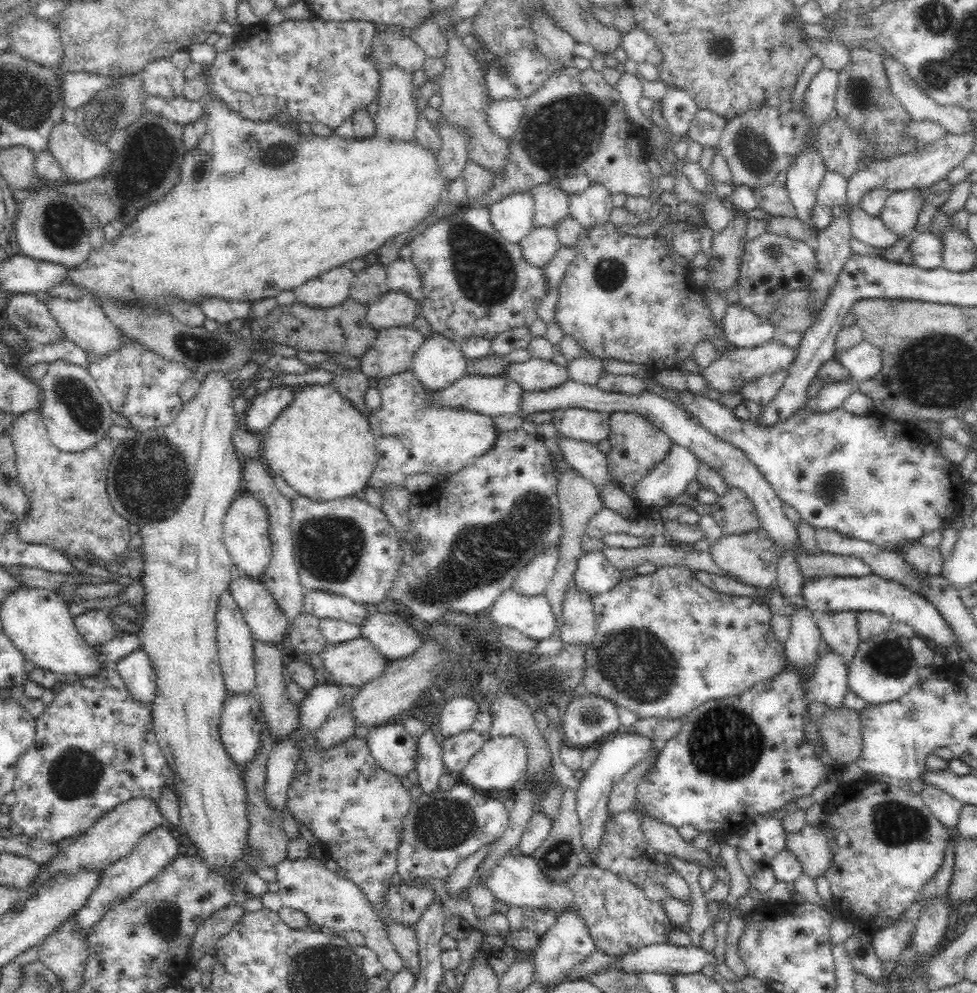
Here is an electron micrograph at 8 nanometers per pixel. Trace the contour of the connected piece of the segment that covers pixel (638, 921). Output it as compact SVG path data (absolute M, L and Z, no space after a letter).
M508 853L489 870L485 885L509 907L552 909L556 916L564 909L578 911L588 925L595 948L612 957L637 951L643 946L668 943L668 933L674 929L674 923L668 919L662 904L646 898L637 884L618 878L600 866L580 866L568 882L548 880L539 868L530 855Z

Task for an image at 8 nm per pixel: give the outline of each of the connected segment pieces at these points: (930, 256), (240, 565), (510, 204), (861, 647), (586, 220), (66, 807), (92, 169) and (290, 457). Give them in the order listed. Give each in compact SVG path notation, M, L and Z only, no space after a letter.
M929 231L923 234L916 233L909 239L908 252L913 264L923 269L935 269L941 266L942 239Z
M242 490L234 502L231 502L226 516L222 518L222 532L230 558L241 575L261 580L264 570L270 564L273 544L269 535L267 512L260 501L253 494Z
M528 190L509 194L487 209L494 229L510 243L519 244L535 228L534 199Z
M892 629L858 644L854 660L847 665L847 687L872 705L897 701L918 682L919 666L910 651L910 640L897 636Z
M592 183L584 192L569 195L569 216L579 222L582 229L588 230L591 226L606 224L613 208L612 194L602 184Z
M112 662L102 669L99 673L92 676L82 677L71 684L65 684L55 696L51 704L46 707L46 711L35 720L35 740L34 744L19 757L17 762L17 775L13 784L13 791L16 795L16 802L10 806L8 813L12 822L18 824L22 828L22 832L29 837L38 838L40 840L57 843L64 838L78 837L84 834L95 822L98 822L109 810L116 805L126 802L128 799L136 797L150 797L156 799L158 803L162 789L166 785L173 788L173 772L167 763L165 756L162 754L161 746L157 741L157 736L153 728L152 708L144 706L136 702L128 692L126 683L117 671L117 664Z
M66 121L52 128L48 152L60 163L64 181L69 183L82 183L101 176L115 156L104 140L92 141L80 134L75 124Z
M305 385L300 393L296 393L294 400L264 431L260 453L274 475L282 476L302 496L322 502L354 496L366 488L377 461L375 436L368 418L331 385Z

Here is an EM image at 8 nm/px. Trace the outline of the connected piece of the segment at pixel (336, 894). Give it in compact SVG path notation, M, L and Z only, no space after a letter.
M313 857L290 860L278 864L270 876L278 884L278 894L283 906L302 911L308 915L314 927L331 928L336 932L357 930L365 936L366 947L373 950L384 968L390 973L400 972L402 959L394 945L388 940L382 921L375 908L364 898L362 891L348 878L328 870L321 860Z

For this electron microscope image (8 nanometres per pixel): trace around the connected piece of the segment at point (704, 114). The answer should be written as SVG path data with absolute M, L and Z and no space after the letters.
M698 109L686 136L702 145L703 148L708 146L716 149L718 140L722 138L722 132L726 128L726 122L728 120L722 116L715 115L708 110Z

